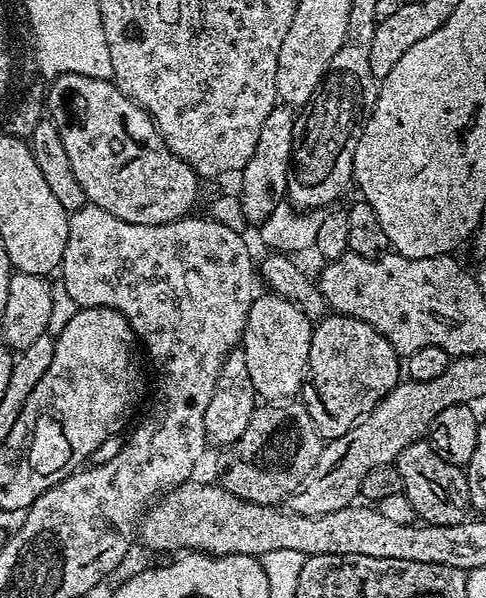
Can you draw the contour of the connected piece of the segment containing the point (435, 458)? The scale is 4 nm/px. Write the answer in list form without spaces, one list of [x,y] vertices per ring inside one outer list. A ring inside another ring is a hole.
[[[427,439],[406,446],[406,450],[402,450],[402,454],[394,461],[394,466],[398,474],[402,474],[404,496],[410,498],[410,506],[414,506],[417,517],[423,523],[454,526],[469,519],[470,505],[463,467],[446,462],[446,458],[433,450]]]

